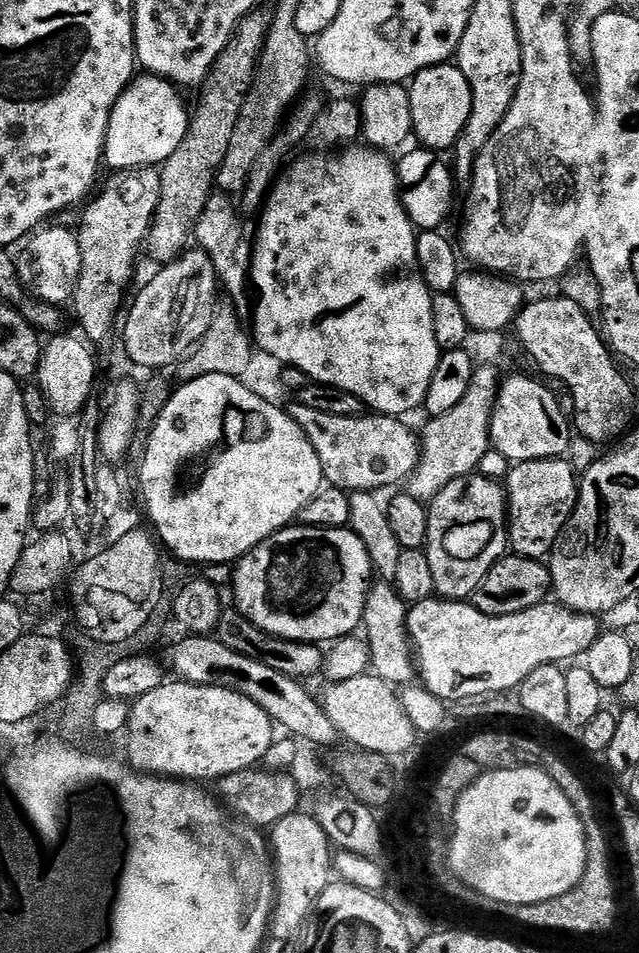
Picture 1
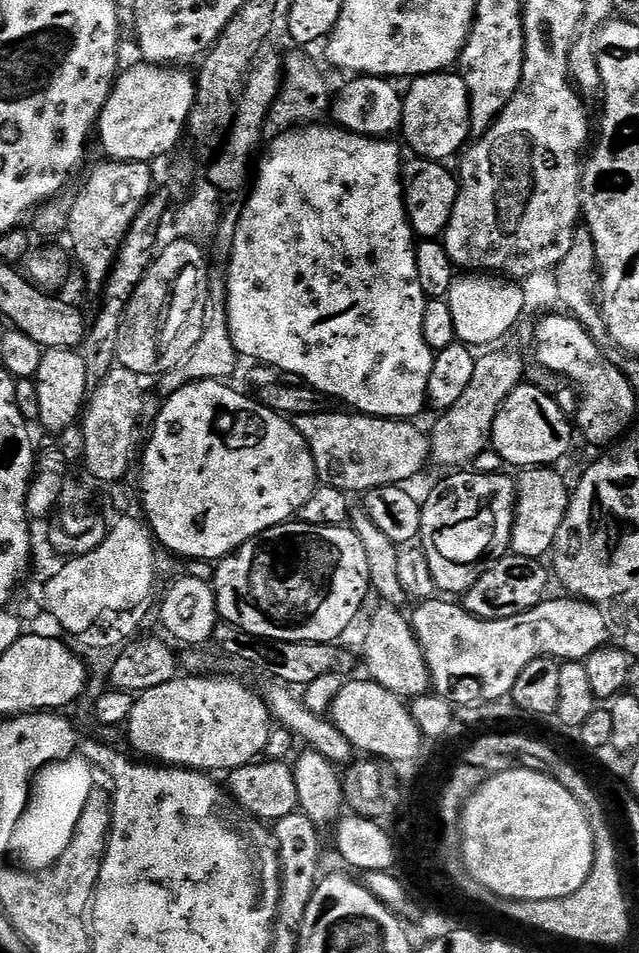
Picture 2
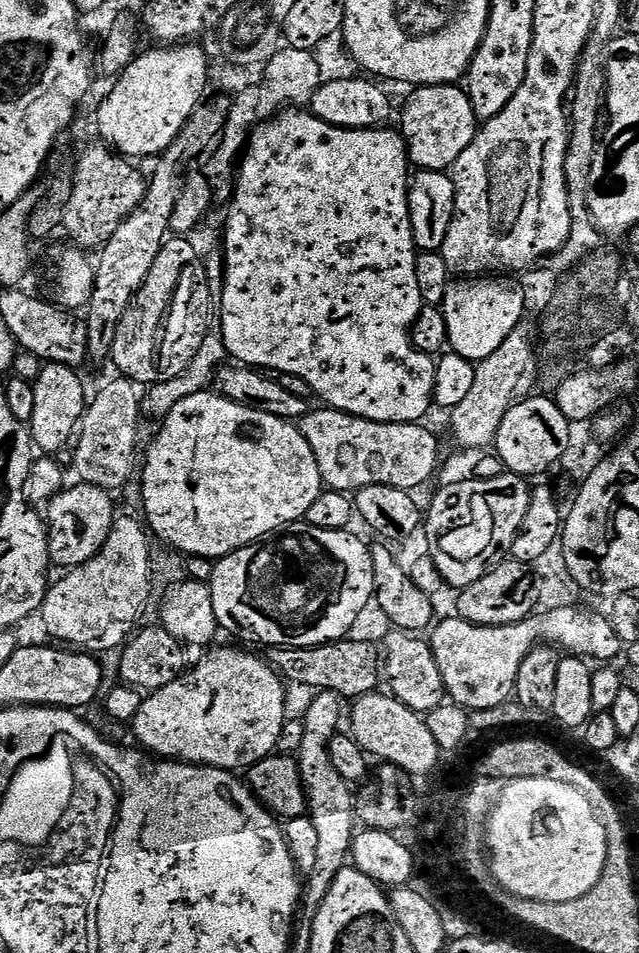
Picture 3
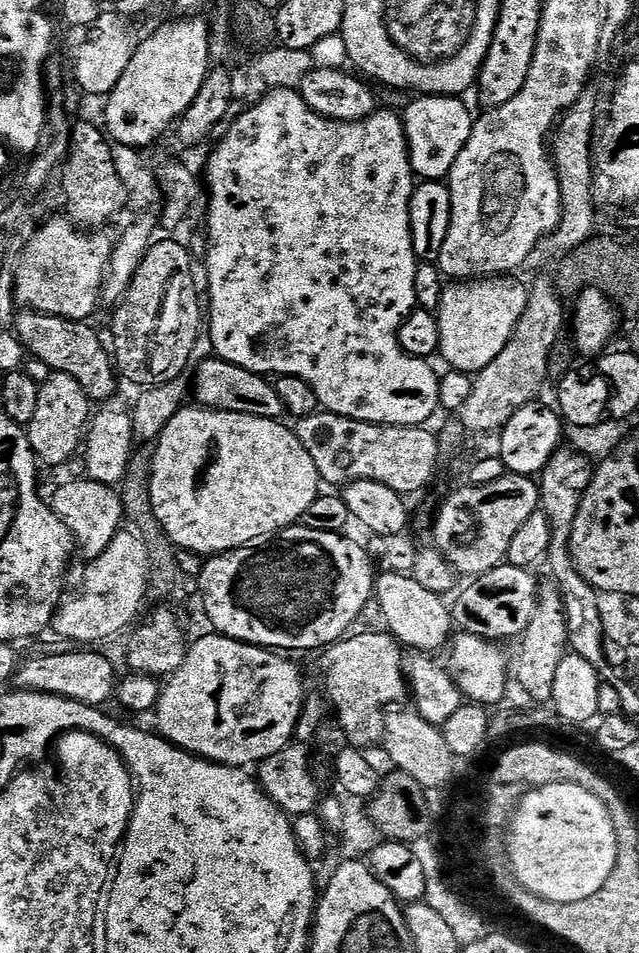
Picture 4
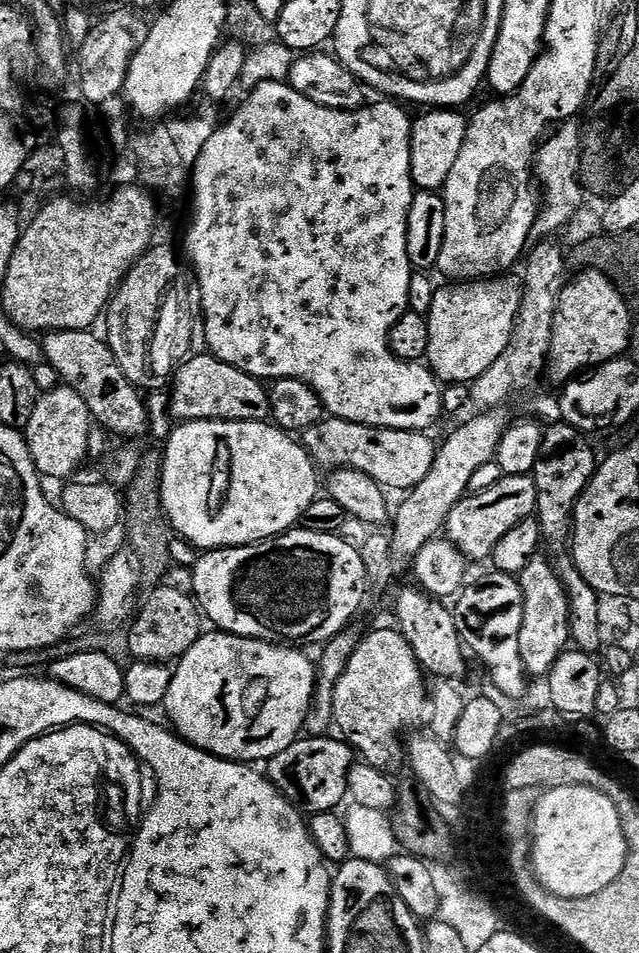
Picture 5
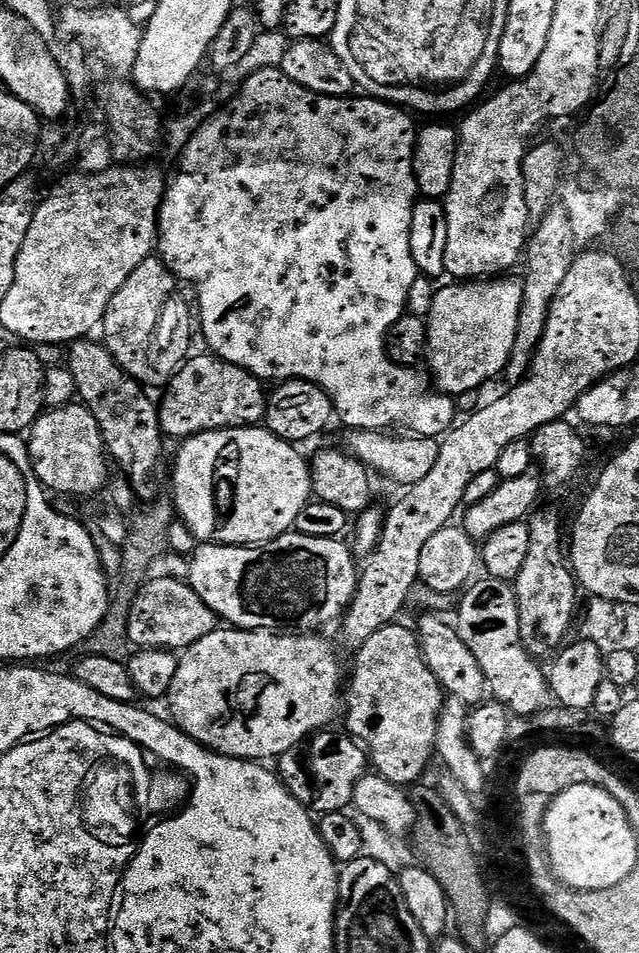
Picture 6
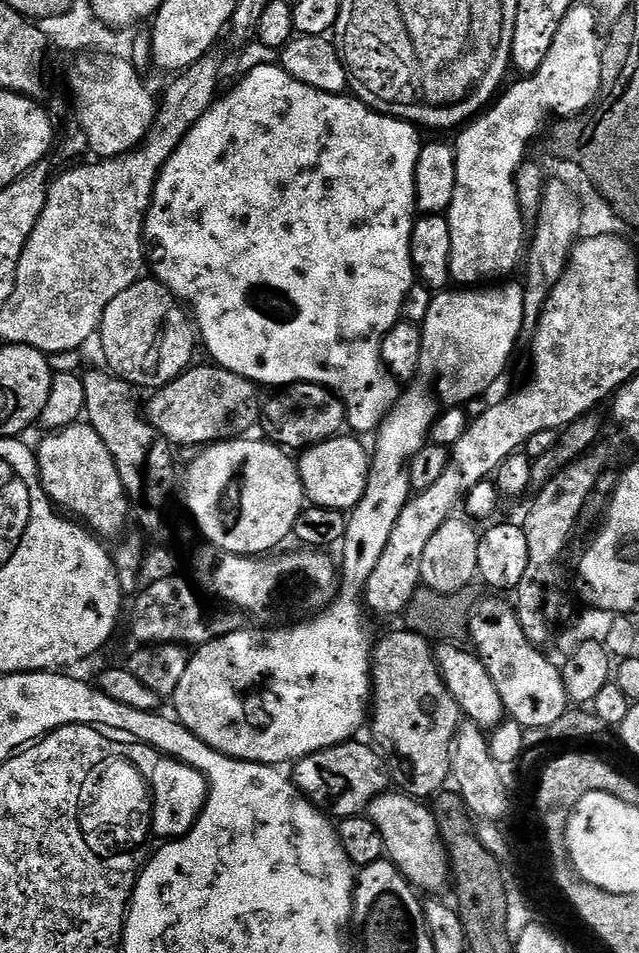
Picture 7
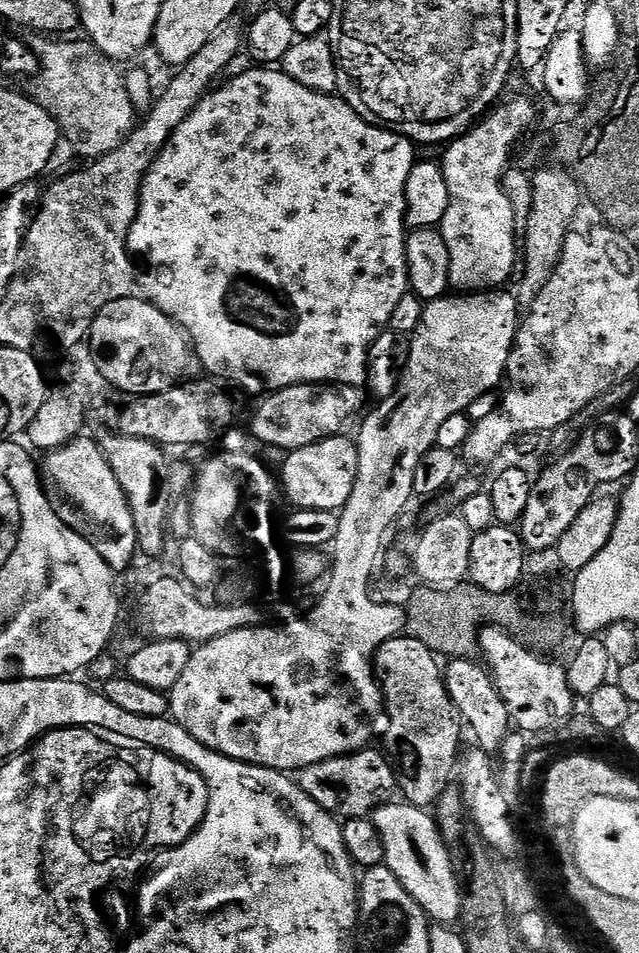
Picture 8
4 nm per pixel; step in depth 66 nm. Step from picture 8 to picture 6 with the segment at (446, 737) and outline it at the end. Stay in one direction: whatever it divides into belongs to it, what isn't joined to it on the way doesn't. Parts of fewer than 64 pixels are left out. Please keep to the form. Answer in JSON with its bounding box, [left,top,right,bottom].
[342,623,446,786]

